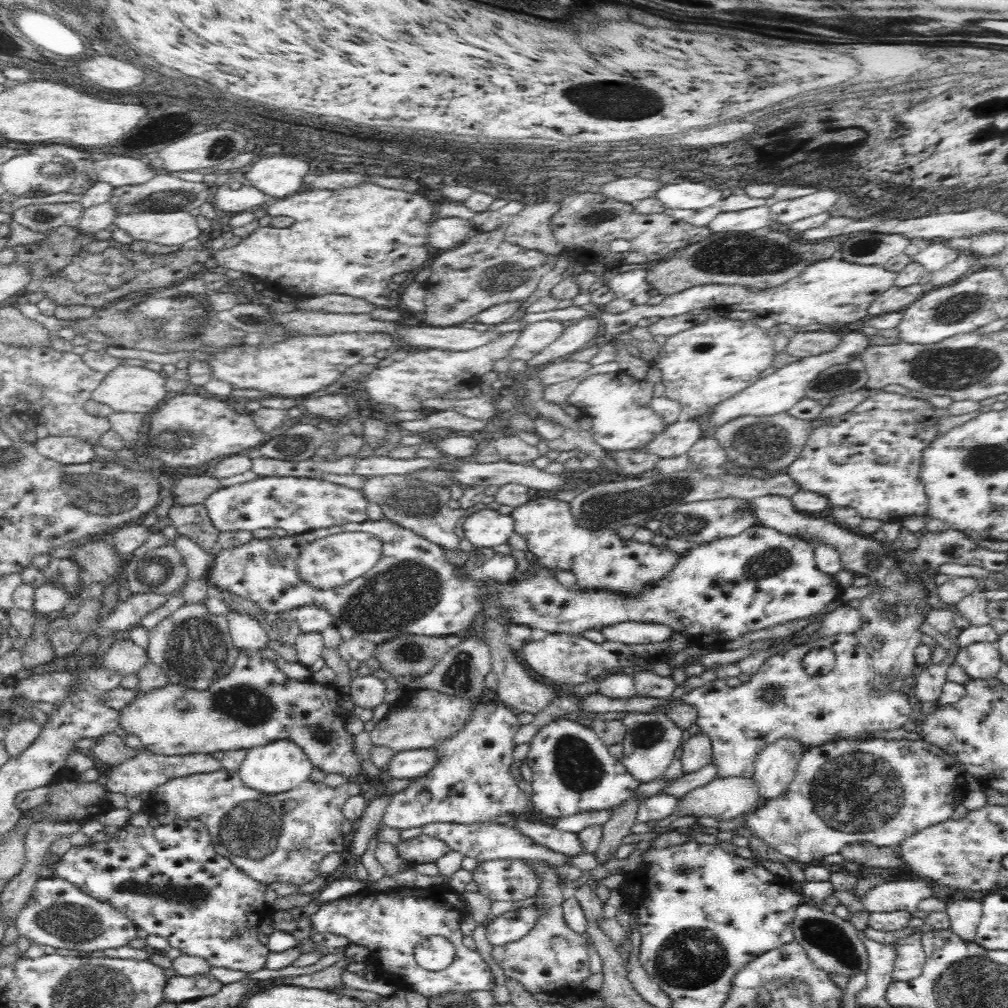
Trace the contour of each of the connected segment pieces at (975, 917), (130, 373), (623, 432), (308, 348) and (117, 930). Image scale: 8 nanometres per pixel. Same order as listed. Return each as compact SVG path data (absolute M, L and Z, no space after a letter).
M955 899L947 902L946 913L949 916L949 929L966 942L975 942L982 903L975 899Z
M118 365L117 368L106 375L102 384L94 390L91 399L100 404L106 404L114 412L132 412L147 415L168 398L165 382L166 378L162 378L160 374L148 370L146 367Z
M623 371L614 374L594 374L574 389L567 398L568 404L580 409L582 416L592 418L589 433L592 438L606 450L630 450L642 448L664 429L664 421L651 407L634 404L632 394L632 377Z
M345 332L328 336L298 335L261 348L258 348L257 345L234 345L228 347L224 352L212 354L214 359L207 361L207 364L210 364L212 368L212 379L230 383L233 389L258 389L261 392L280 394L280 396L304 396L304 394L324 390L332 382L338 382L339 376L344 373L344 370L362 362L362 358L372 356L378 350L390 348L392 342L396 342L396 340L392 340L392 337L384 333Z
M52 873L36 881L30 900L18 912L15 926L19 936L52 948L69 948L85 952L120 948L136 938L136 925L109 902L90 898L67 880Z

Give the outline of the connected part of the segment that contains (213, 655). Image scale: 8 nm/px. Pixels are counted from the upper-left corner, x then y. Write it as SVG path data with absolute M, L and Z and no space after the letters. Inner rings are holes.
M184 604L149 630L149 660L157 664L172 684L206 690L234 666L239 649L234 645L226 615L210 614L206 605Z

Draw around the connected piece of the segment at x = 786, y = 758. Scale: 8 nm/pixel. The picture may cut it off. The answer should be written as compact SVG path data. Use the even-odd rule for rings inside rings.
M788 738L766 746L754 766L758 795L767 801L782 796L796 777L798 762L806 751L806 746Z

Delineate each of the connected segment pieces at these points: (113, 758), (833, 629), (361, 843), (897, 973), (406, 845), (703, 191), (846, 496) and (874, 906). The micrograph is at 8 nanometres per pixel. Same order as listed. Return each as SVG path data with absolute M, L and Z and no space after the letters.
M115 733L108 735L100 736L96 740L96 744L92 746L86 753L90 757L100 762L104 762L106 765L109 765L110 768L116 767L134 756L138 756L140 752L143 751L143 748L132 749L125 744L125 740L120 738Z
M841 605L832 612L829 612L820 621L820 628L811 635L817 635L816 638L829 637L837 634L852 634L860 626L860 613L849 605Z
M388 793L385 796L380 796L380 798L369 795L364 814L359 818L360 826L354 832L354 838L352 838L352 844L350 846L350 851L356 858L364 855L368 843L373 838L374 833L378 831L380 822L383 822L384 810L386 810L391 796Z
M922 931L898 938L891 942L895 946L895 961L893 964L892 980L894 982L909 982L920 976L926 955L922 948Z
M422 833L416 838L405 840L396 847L398 857L414 865L436 863L449 852L449 847L442 841Z
M678 182L678 184L664 184L656 192L656 198L666 208L684 208L684 210L700 210L706 206L714 206L722 200L720 190L708 188L696 182Z
M882 389L868 390L867 394L868 398L852 411L832 417L815 428L802 452L786 472L802 490L825 496L829 511L834 507L854 508L862 519L890 520L899 524L912 516L926 516L927 496L918 466L920 454L936 438L938 420L942 416L950 416L950 412L948 408L934 407L929 401L914 398L910 394L890 393Z
M925 878L883 880L859 899L860 904L871 913L908 911L914 913L917 904L933 895L935 886Z

